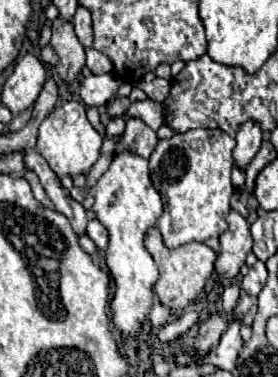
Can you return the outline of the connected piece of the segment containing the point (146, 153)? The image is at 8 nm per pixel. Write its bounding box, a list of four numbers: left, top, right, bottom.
[116,119,158,157]

